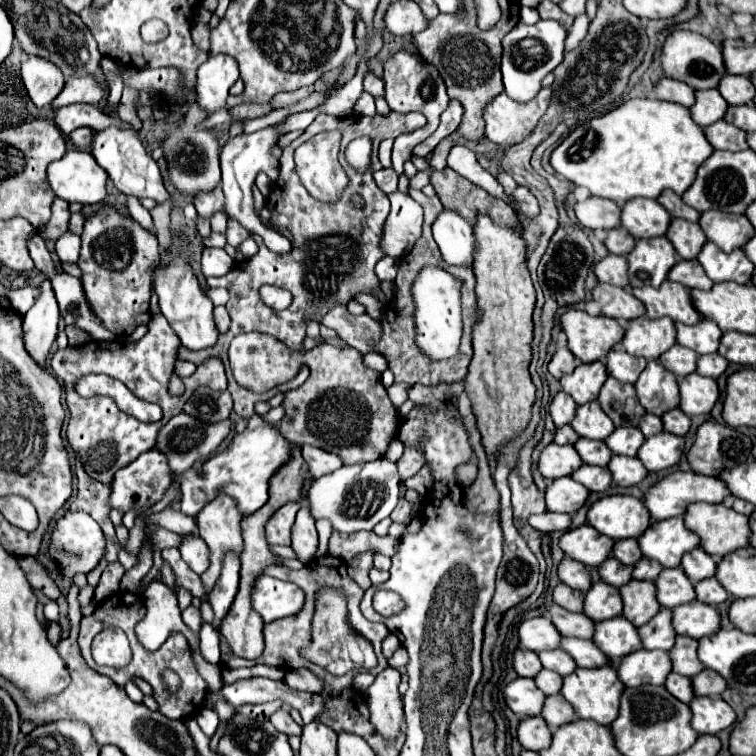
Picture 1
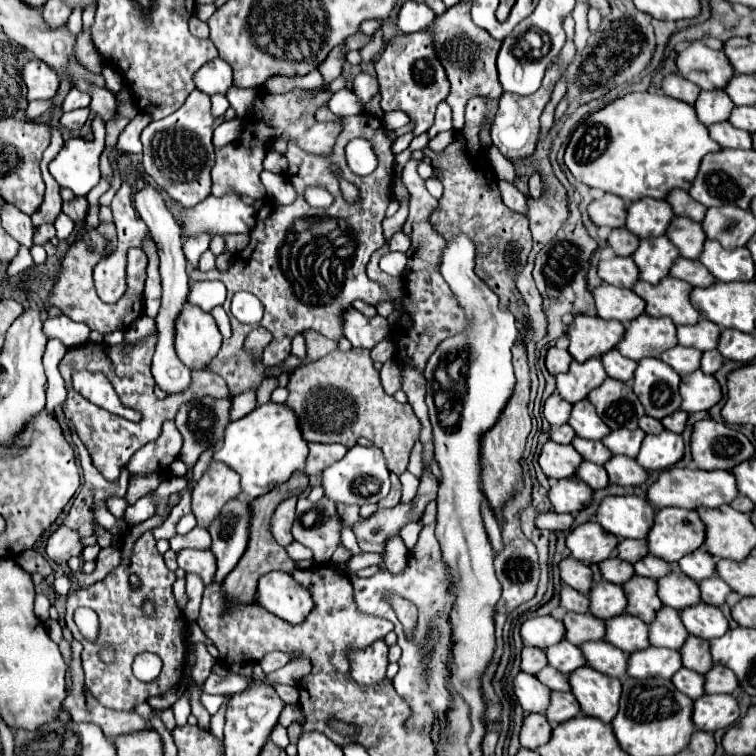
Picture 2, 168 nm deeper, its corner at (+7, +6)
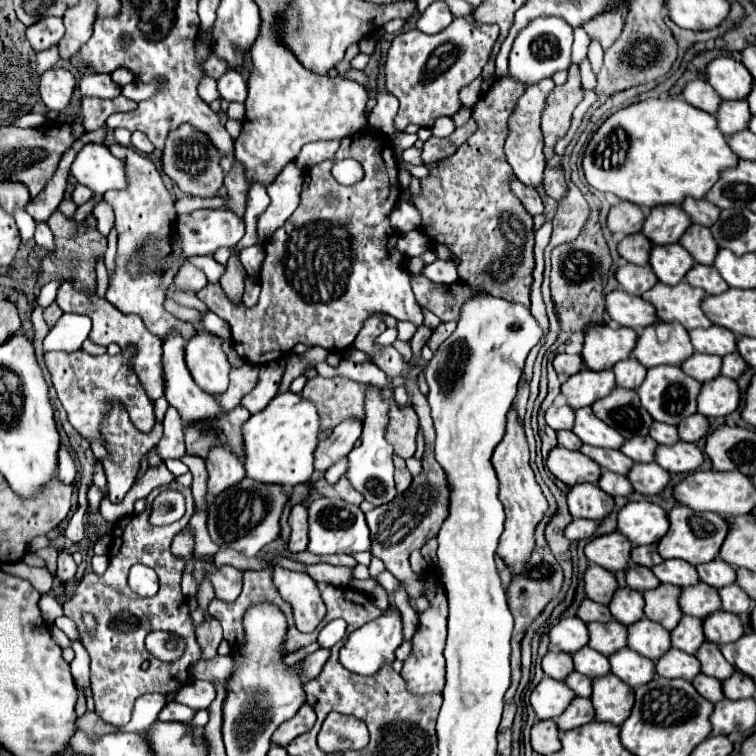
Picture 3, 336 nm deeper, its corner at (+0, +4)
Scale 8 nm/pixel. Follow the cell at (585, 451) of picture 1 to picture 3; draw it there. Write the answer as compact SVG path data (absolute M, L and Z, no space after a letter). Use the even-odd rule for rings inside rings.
M583 444L583 446L581 446L581 452L583 452L585 456L589 456L591 460L595 460L601 468L607 468L607 470L617 472L617 474L627 474L629 468L633 466L633 460L631 460L631 458L625 458L625 454L621 454L619 450L597 448L597 446Z

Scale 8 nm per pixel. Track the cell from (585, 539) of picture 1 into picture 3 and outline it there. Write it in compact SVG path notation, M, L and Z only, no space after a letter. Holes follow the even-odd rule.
M619 532L595 536L587 546L585 546L585 556L589 562L609 570L625 570L629 564L629 554L631 554L631 542L621 536Z

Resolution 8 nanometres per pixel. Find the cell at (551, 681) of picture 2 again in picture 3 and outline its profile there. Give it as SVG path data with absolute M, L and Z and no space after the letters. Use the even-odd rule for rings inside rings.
M571 672L567 678L565 678L565 684L577 694L577 696L591 696L591 678L583 676L583 674L577 674L577 672Z

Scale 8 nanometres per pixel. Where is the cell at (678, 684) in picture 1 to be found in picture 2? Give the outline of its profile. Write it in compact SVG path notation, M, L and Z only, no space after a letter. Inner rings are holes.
M682 668L674 674L672 682L680 692L690 696L692 700L698 700L698 696L704 696L704 676L698 672Z

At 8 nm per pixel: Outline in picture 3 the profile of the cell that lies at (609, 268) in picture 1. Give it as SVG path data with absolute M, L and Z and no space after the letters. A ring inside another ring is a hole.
M625 264L615 274L619 286L623 290L629 290L629 294L641 296L647 292L653 284L657 284L657 278L651 270L651 266L637 266L637 264Z

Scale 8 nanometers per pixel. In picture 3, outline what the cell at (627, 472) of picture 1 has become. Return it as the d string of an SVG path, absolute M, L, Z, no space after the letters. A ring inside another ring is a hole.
M651 462L651 464L633 464L627 478L633 484L633 490L653 496L653 494L659 494L667 486L671 474L663 470L661 466L657 466L655 462Z

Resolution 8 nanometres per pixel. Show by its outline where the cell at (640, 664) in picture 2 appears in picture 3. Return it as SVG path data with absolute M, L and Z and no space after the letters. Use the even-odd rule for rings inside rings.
M671 648L665 656L655 662L655 674L663 678L685 678L693 680L699 672L699 660L687 652Z

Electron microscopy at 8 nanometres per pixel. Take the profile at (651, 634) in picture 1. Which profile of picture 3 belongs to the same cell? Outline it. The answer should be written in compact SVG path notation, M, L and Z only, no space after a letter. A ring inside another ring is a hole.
M683 616L679 624L671 630L671 644L677 650L683 650L687 654L695 654L697 648L703 644L705 636L701 630L701 618L695 616Z

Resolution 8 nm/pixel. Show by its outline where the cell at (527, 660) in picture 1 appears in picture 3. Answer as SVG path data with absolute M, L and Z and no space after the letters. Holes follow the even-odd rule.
M549 650L549 652L543 656L543 660L541 660L541 668L543 668L545 676L555 678L555 680L563 680L569 672L573 672L571 654L557 652L557 650Z

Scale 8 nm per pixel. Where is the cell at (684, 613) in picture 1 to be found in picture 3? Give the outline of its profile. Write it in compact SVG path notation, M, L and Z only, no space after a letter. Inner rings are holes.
M717 610L703 618L703 634L713 644L729 644L743 634L741 620L735 614L729 614L725 610Z

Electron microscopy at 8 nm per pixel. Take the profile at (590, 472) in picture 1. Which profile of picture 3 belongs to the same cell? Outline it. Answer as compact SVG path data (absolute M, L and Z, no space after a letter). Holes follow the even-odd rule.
M603 472L599 478L599 488L607 492L609 496L627 496L633 492L633 486L627 482L627 476L615 474L615 472Z

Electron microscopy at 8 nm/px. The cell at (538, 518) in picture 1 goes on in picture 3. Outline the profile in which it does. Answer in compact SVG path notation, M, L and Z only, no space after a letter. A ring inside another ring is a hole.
M579 518L579 520L573 520L565 526L565 536L569 540L583 540L583 538L591 538L595 534L595 528L597 528L599 522L595 520L585 520L585 518Z

